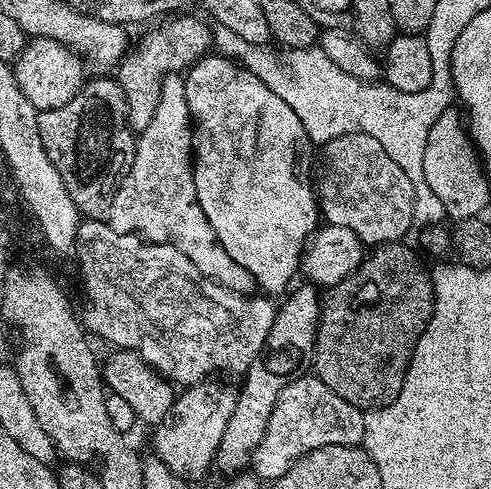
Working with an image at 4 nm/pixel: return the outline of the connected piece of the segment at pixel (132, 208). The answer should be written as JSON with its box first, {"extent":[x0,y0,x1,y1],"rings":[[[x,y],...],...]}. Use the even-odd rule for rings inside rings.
{"extent":[106,74,257,294],"rings":[[[179,74],[163,79],[157,114],[153,114],[153,122],[149,122],[149,126],[138,133],[135,156],[131,159],[126,176],[119,183],[106,223],[113,230],[133,232],[151,244],[172,244],[181,250],[181,254],[185,254],[185,258],[189,258],[189,262],[193,262],[193,266],[197,266],[197,270],[201,270],[201,274],[213,282],[225,286],[231,292],[251,294],[257,288],[255,280],[249,270],[245,270],[245,266],[237,266],[237,262],[225,254],[225,246],[217,242],[217,234],[213,234],[209,218],[205,218],[197,203],[191,151],[193,125],[183,82],[184,77]]]}

